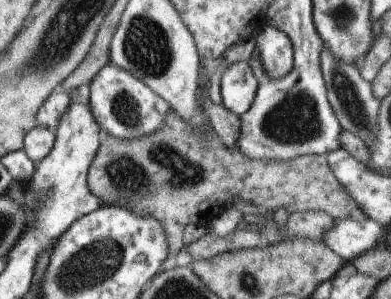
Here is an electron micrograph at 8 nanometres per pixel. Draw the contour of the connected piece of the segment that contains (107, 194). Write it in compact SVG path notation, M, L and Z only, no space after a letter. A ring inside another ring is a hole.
M169 110L168 116L164 116L164 126L144 138L118 140L112 136L101 135L96 153L87 169L87 188L105 205L120 204L124 209L134 213L146 212L164 226L168 242L168 256L162 264L163 271L176 267L175 256L183 246L183 227L188 224L200 226L209 223L225 212L234 198L270 211L278 208L286 208L290 213L320 211L328 214L333 222L350 219L357 222L366 220L365 212L362 212L360 206L352 200L352 196L344 190L344 186L338 184L338 180L334 178L332 170L328 167L326 154L298 156L286 161L248 160L244 156L240 156L236 145L224 148L224 144L220 142L220 138L216 136L216 132L210 126L210 120L207 117L204 120L206 120L204 128L208 128L208 132L198 134L198 132L192 132L192 128L186 122L182 122L174 114L174 110Z

